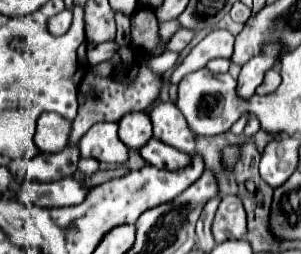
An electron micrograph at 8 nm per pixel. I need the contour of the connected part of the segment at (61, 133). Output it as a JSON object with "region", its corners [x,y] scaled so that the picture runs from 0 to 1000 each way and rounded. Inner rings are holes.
{"region":[[[140,445],[120,508],[120,571],[140,602],[193,602],[226,571],[226,531],[239,516],[239,469],[193,445]]]}

